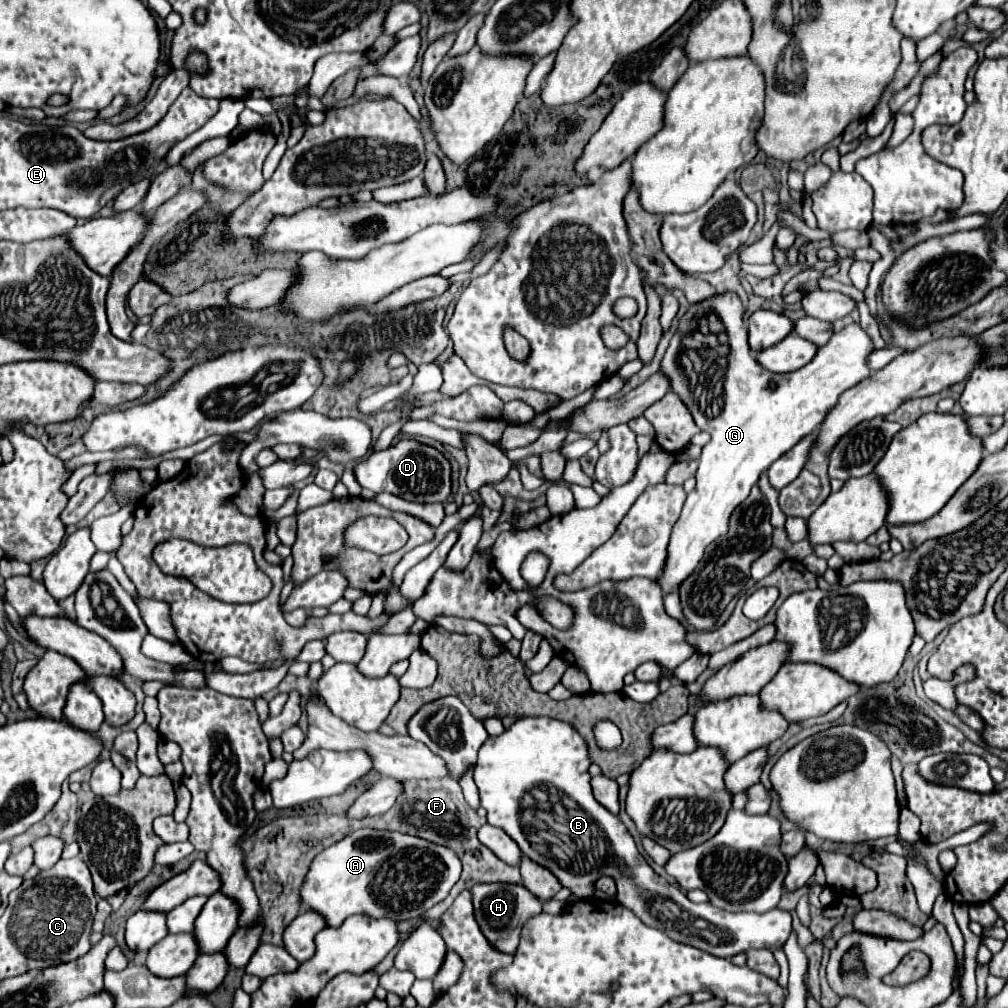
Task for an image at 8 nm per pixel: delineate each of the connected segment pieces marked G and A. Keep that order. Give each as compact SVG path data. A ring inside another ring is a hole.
M732 291L716 293L704 301L692 303L688 311L680 317L678 329L672 335L670 345L660 363L660 373L668 377L670 391L682 399L682 403L692 413L696 425L702 431L710 433L712 437L710 443L704 445L700 459L698 459L696 489L686 497L680 519L676 521L674 531L672 531L672 539L668 545L666 571L662 573L662 579L658 581L664 593L676 591L678 583L682 583L702 559L706 545L710 545L716 537L726 533L730 513L734 511L734 507L738 507L738 503L742 503L748 497L760 473L766 471L786 451L790 451L800 439L814 433L820 427L826 411L834 407L842 391L854 387L856 383L860 383L862 379L870 375L870 369L866 367L866 357L874 349L874 345L870 337L856 323L832 335L832 339L826 345L818 347L818 355L814 355L814 359L802 369L792 371L792 373L770 373L758 367L758 363L754 361L750 353L742 315L744 315L744 303ZM720 377L722 377L722 401L724 401L722 411L720 411Z
M358 829L314 857L310 871L306 873L300 887L300 903L322 915L328 927L340 927L342 921L350 915L370 915L374 919L388 917L396 921L414 919L440 903L450 893L454 883L460 879L460 871L462 865L454 851L448 847L438 847L426 839L398 831L382 833L374 829Z

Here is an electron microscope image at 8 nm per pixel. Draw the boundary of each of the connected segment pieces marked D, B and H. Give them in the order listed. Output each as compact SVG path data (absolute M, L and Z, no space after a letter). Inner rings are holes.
M400 439L396 445L390 445L384 451L372 453L370 457L362 459L354 469L356 481L374 491L382 493L388 491L398 495L406 501L414 503L446 503L452 497L452 465L442 451L420 443L416 439Z
M526 717L518 719L508 731L500 737L490 737L478 753L478 763L474 767L474 781L480 791L480 805L488 811L488 823L504 829L520 847L522 855L534 863L546 867L562 887L570 889L576 897L586 897L584 875L594 875L596 881L600 875L610 875L616 881L618 903L634 911L634 915L678 943L698 947L710 955L732 959L738 953L750 949L782 949L792 933L792 915L782 909L772 909L762 915L758 913L726 913L710 903L692 903L686 893L670 885L664 877L656 875L646 859L638 853L632 835L622 825L618 815L602 807L590 787L588 775L590 759L584 739L574 731L572 725L556 721L552 717Z
M490 883L490 885L474 885L470 889L472 893L472 905L474 905L474 917L488 939L488 943L500 951L514 955L520 943L520 931L526 925L528 919L542 913L542 901L530 895L526 887L520 885L506 885L506 883Z

